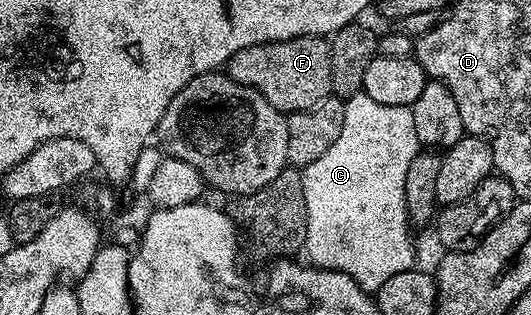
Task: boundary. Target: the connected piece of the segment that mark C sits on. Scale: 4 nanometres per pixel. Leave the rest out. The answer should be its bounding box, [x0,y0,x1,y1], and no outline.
[302,94,421,293]

